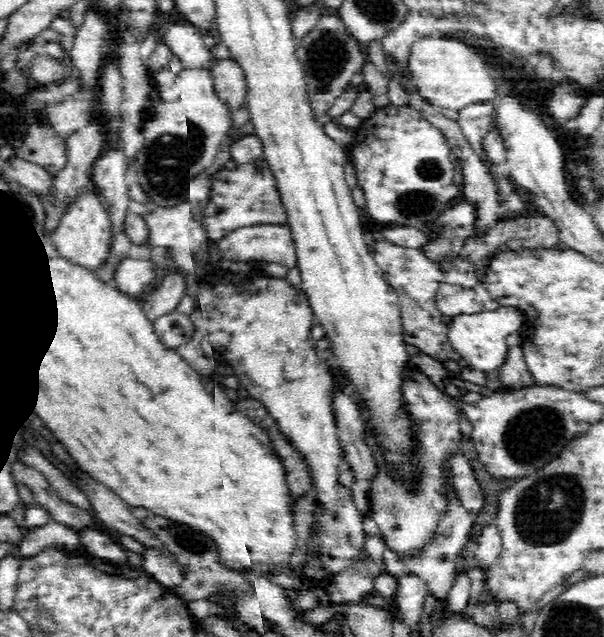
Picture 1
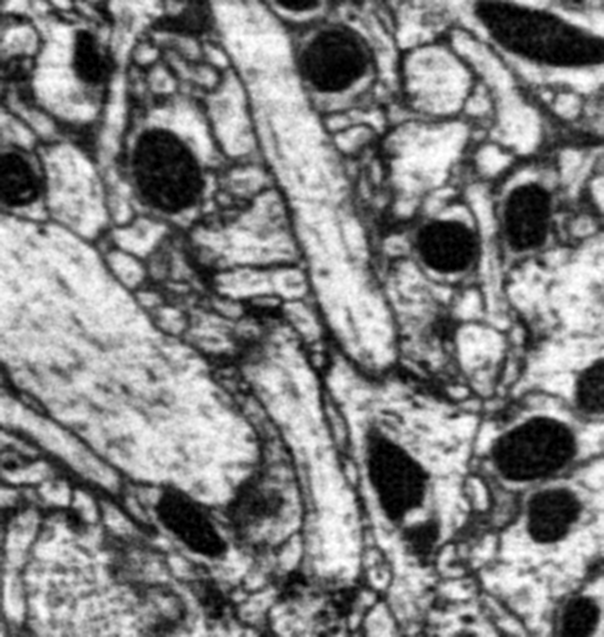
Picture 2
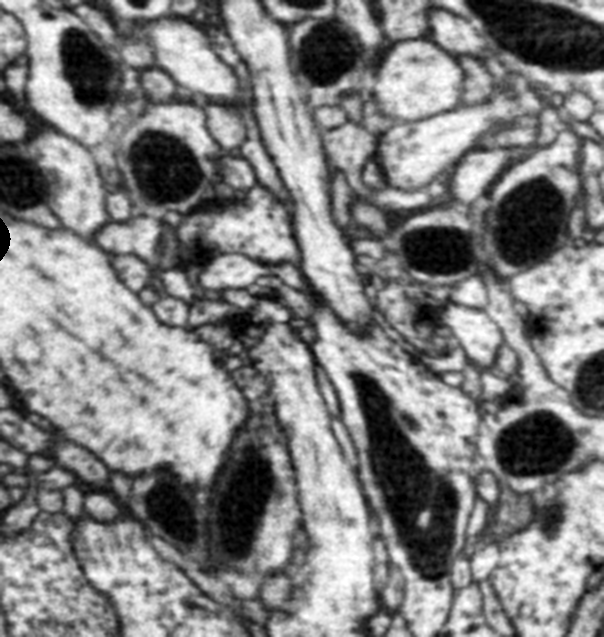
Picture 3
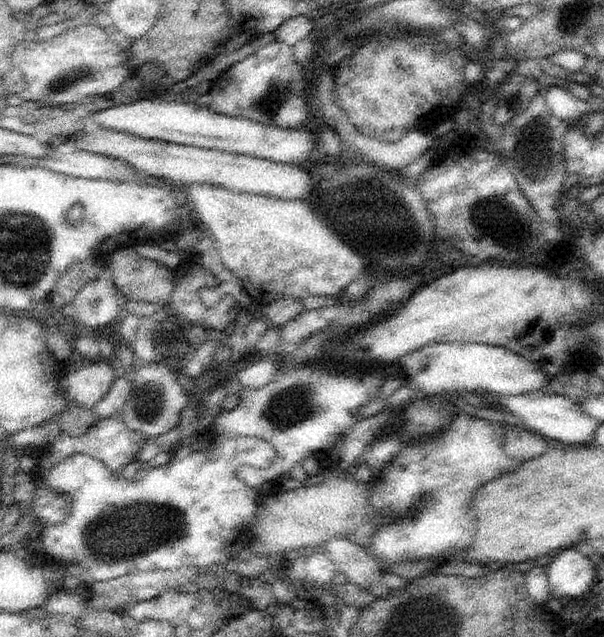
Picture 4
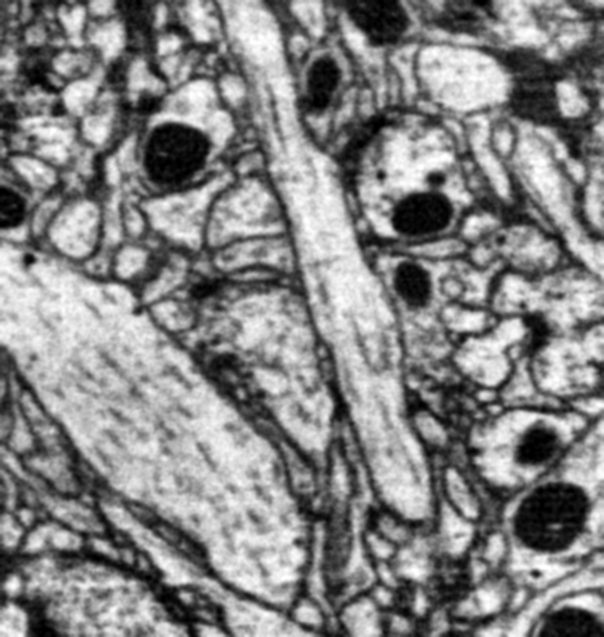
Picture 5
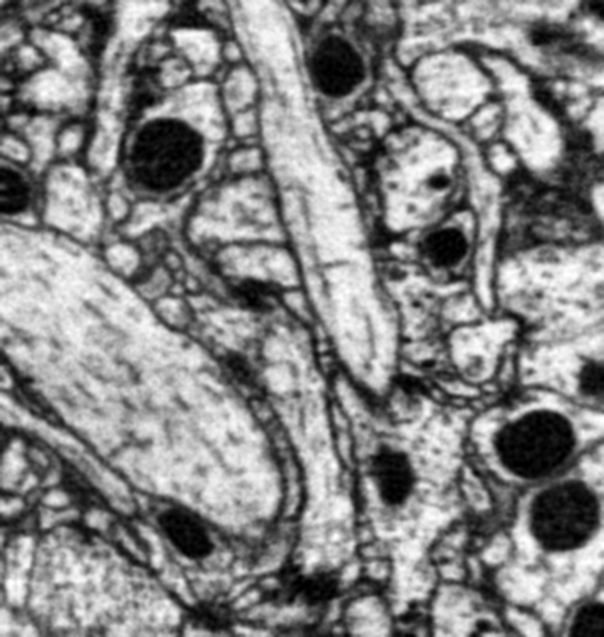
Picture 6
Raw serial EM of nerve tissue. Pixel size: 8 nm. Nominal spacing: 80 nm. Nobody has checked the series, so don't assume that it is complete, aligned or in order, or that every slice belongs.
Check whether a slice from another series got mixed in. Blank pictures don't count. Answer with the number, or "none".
4

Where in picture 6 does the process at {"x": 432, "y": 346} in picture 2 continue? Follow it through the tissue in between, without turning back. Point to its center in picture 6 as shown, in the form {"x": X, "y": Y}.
{"x": 417, "y": 298}

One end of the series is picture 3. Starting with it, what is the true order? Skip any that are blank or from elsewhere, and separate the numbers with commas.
3, 2, 6, 1, 5

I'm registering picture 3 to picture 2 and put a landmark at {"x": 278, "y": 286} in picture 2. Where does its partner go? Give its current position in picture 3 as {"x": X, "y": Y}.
{"x": 270, "y": 269}

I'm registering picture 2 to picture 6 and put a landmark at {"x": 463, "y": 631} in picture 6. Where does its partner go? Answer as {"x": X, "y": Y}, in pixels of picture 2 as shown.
{"x": 454, "y": 631}

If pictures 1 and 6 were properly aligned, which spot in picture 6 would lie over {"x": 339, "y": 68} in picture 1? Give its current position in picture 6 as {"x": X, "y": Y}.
{"x": 344, "y": 85}

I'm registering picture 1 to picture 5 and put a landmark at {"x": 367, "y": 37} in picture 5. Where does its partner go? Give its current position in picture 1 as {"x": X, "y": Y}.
{"x": 363, "y": 28}

